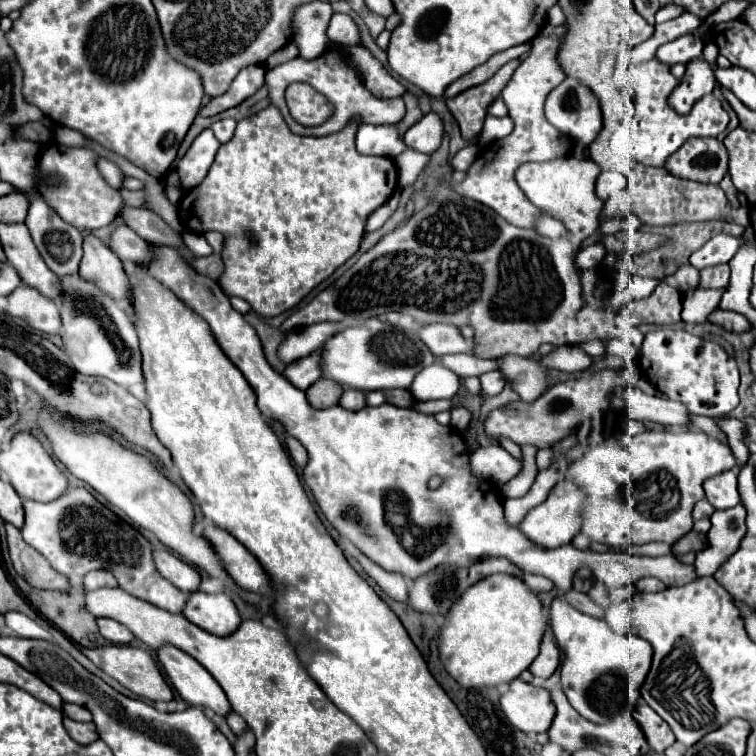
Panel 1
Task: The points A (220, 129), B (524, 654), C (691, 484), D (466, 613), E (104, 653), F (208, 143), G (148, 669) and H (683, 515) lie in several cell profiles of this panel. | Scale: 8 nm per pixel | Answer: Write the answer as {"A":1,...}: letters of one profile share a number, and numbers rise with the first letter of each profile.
{"A":1,"B":2,"C":3,"D":2,"E":4,"F":5,"G":4,"H":3}

